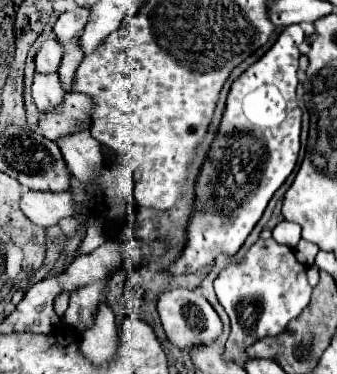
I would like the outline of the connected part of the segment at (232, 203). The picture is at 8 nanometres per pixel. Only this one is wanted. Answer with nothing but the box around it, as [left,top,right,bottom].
[169,25,305,273]

